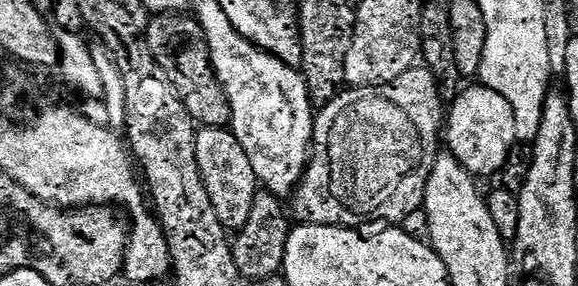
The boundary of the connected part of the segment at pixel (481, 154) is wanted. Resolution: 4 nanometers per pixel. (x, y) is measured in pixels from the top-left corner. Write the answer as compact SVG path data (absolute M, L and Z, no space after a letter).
M473 83L470 89L462 88L457 96L452 98L447 109L447 143L458 161L469 173L478 178L500 174L507 163L507 155L512 151L517 140L517 120L511 103L499 93L491 91L487 86Z

